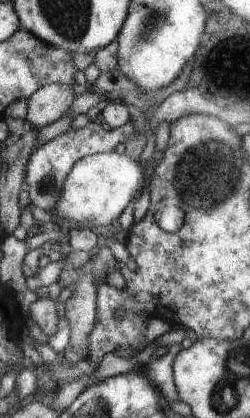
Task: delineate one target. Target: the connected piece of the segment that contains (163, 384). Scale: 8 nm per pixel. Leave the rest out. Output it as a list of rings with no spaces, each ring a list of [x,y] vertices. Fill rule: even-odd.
[[[179,344],[168,345],[168,351],[160,357],[151,358],[144,368],[148,379],[160,387],[161,393],[169,401],[178,400],[172,378],[172,361],[174,355],[181,349]]]

